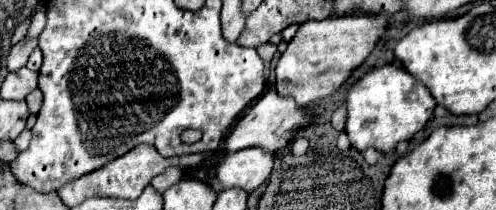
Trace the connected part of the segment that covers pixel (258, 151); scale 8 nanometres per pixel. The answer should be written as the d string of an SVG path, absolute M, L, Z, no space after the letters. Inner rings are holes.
M246 148L224 156L216 168L216 178L222 190L238 186L246 192L252 192L268 180L272 164L270 152L264 152L262 148Z

